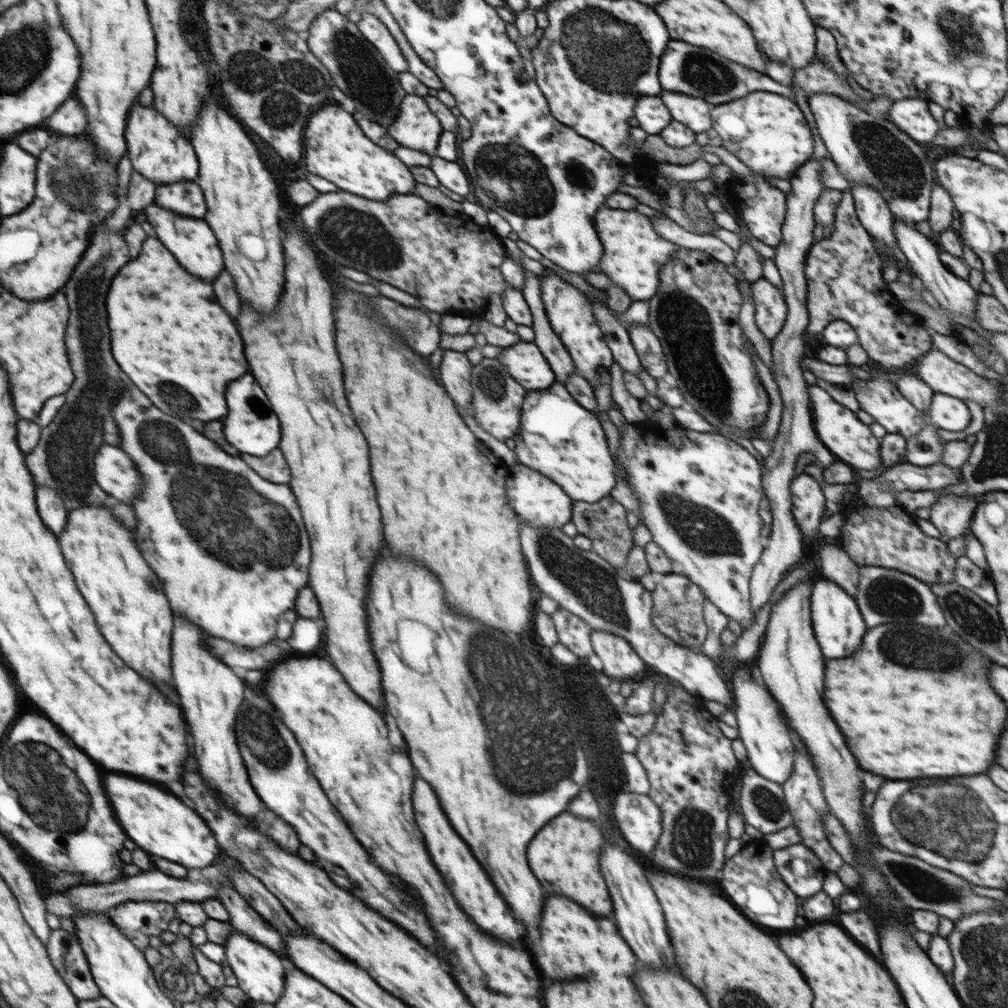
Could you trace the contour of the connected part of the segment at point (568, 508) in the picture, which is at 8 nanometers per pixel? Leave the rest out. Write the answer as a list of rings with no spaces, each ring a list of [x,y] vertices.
[[[516,462],[507,469],[507,498],[519,520],[525,520],[531,526],[543,528],[561,528],[572,518],[574,501],[560,488],[559,484],[552,484],[546,476],[542,476],[536,469]]]

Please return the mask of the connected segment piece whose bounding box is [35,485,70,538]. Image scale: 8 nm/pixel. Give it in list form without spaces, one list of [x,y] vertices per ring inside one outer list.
[[[37,485],[35,496],[44,523],[59,538],[61,532],[67,527],[67,519],[70,518],[65,501],[54,488],[48,488],[47,485]]]

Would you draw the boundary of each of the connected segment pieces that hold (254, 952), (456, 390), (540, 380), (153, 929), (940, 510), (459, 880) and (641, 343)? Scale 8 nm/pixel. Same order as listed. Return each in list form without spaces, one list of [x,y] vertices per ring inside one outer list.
[[[235,930],[223,945],[226,953],[226,962],[231,965],[235,976],[238,978],[238,988],[241,988],[253,1002],[266,1002],[275,1004],[281,998],[285,987],[287,965],[267,945],[248,937],[246,933]]]
[[[444,350],[442,366],[440,366],[440,380],[444,382],[446,392],[458,402],[462,408],[473,414],[471,372],[473,365],[462,352]]]
[[[520,341],[502,349],[499,362],[528,391],[541,391],[556,382],[555,372],[536,344]]]
[[[162,901],[126,902],[106,911],[106,915],[140,949],[146,950],[150,942],[148,936],[160,936],[168,930],[168,924],[177,910],[175,905]]]
[[[940,495],[931,506],[929,520],[941,532],[940,539],[948,542],[964,535],[971,528],[970,522],[979,501],[980,498],[975,496]]]
[[[422,778],[414,780],[412,802],[414,802],[416,824],[420,826],[420,830],[424,834],[424,842],[426,842],[426,848],[432,856],[432,862],[436,864],[438,872],[444,876],[444,882],[448,884],[452,896],[456,896],[456,902],[460,904],[460,908],[464,908],[468,918],[474,924],[478,924],[484,932],[488,932],[490,936],[496,936],[496,938],[500,938],[504,942],[510,942],[510,944],[516,942],[524,934],[524,926],[514,920],[514,916],[512,916],[510,908],[506,906],[504,898],[498,894],[498,890],[490,882],[484,868],[476,862],[470,848],[466,846],[466,842],[452,830],[446,814],[442,812],[440,804],[438,804],[438,798],[436,798],[434,790]]]
[[[631,324],[627,331],[642,368],[655,379],[662,378],[668,367],[659,338],[647,324]]]

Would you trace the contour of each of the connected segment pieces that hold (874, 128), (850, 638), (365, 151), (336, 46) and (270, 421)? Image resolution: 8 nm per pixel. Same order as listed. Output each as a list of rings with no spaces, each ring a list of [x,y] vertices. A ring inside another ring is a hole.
[[[825,93],[808,96],[808,105],[812,114],[816,114],[814,116],[816,130],[828,150],[828,158],[835,162],[838,172],[849,182],[849,186],[850,184],[867,184],[881,192],[893,219],[914,224],[929,218],[931,194],[936,181],[935,168],[933,161],[924,154],[924,150],[912,138],[882,115],[866,113],[838,95]]]
[[[826,579],[814,583],[810,597],[812,630],[822,648],[822,654],[826,658],[852,656],[860,648],[862,636],[868,630],[855,599],[850,597],[838,584]]]
[[[340,104],[326,106],[312,114],[304,130],[304,150],[304,160],[312,174],[368,200],[388,200],[392,194],[408,194],[416,184],[408,166],[402,164],[392,152],[386,152],[368,140],[352,114],[342,110]]]
[[[330,7],[313,18],[305,37],[312,54],[328,69],[333,84],[354,99],[358,110],[378,118],[374,120],[378,124],[386,122],[390,126],[398,118],[402,100],[407,95],[400,85],[399,74],[385,63],[376,47],[364,38],[356,23],[352,23],[335,7]]]
[[[252,373],[242,376],[240,380],[236,380],[236,384],[232,384],[232,388],[228,388],[228,408],[232,408],[232,412],[228,412],[228,418],[224,420],[224,434],[226,440],[234,448],[238,448],[238,452],[252,456],[266,456],[268,452],[278,448],[280,422],[272,412],[266,396],[267,393],[263,391],[263,387]]]

